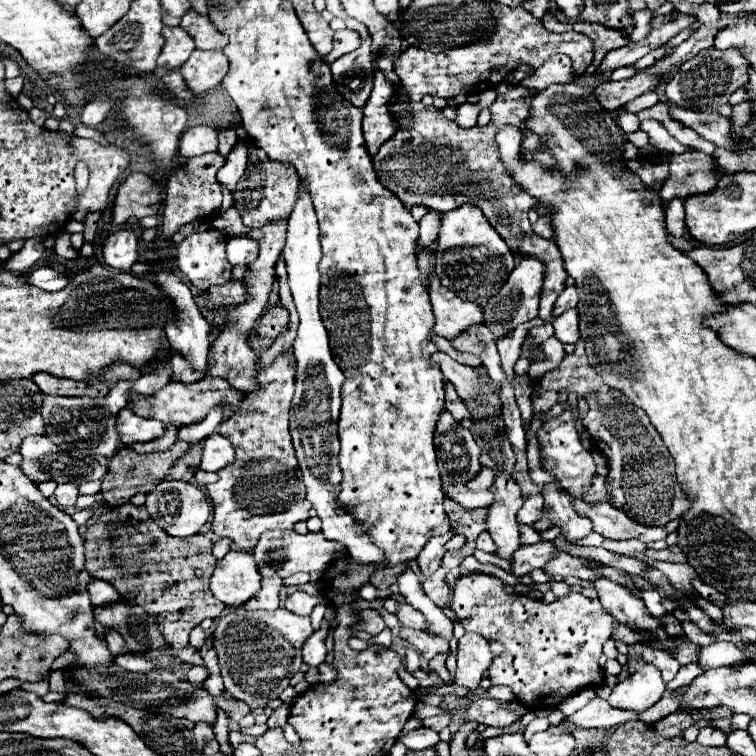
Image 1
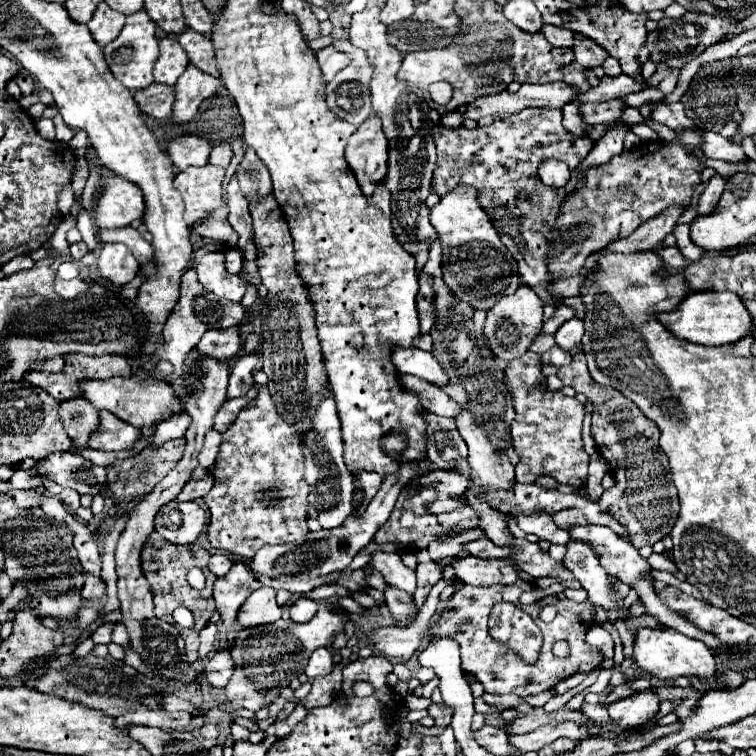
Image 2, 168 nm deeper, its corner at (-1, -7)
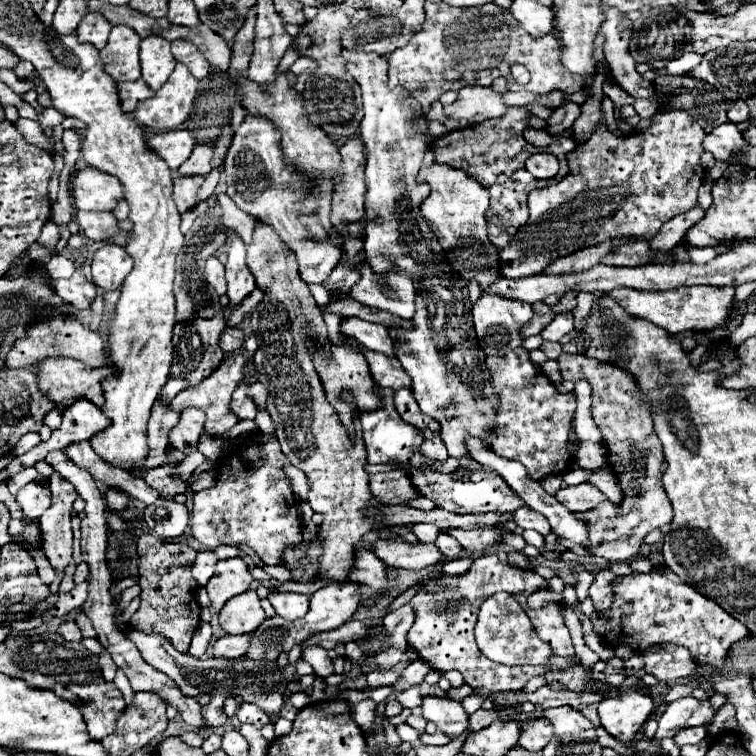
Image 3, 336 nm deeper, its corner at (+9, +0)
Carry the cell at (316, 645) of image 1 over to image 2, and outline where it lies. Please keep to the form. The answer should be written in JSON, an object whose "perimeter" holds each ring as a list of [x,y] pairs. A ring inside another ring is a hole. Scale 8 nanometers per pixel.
{"perimeter":[[[320,648],[320,650],[314,650],[304,672],[308,678],[316,678],[316,676],[324,676],[324,674],[330,674],[334,668],[334,660],[332,660],[332,654],[328,648]]]}

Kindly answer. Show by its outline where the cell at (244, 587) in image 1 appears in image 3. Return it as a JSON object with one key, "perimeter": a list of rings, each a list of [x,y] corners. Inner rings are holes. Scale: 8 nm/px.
{"perimeter":[[[236,557],[236,559],[218,561],[216,573],[206,585],[206,591],[212,601],[212,609],[216,613],[220,613],[224,603],[230,597],[240,595],[242,591],[250,589],[250,583],[252,583],[252,575],[250,575],[248,563],[244,559]]]}

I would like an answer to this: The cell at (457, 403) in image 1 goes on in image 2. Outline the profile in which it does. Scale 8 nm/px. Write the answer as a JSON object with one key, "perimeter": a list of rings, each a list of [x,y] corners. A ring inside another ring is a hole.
{"perimeter":[[[400,374],[400,384],[404,386],[404,390],[412,390],[420,394],[420,402],[424,402],[424,410],[430,410],[438,416],[452,416],[452,418],[460,414],[460,406],[456,406],[456,402],[442,388],[438,390],[438,386],[408,374]]]}

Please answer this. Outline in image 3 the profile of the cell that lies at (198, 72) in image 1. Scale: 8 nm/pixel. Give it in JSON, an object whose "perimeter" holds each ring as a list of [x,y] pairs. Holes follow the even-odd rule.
{"perimeter":[[[176,63],[176,69],[162,89],[134,111],[138,125],[158,131],[180,127],[190,115],[198,83],[200,81],[188,71],[186,65]]]}

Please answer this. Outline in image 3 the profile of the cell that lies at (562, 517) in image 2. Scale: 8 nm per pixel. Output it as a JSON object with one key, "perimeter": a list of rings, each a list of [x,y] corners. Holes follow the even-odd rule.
{"perimeter":[[[580,483],[574,487],[564,487],[556,493],[556,499],[566,505],[566,509],[570,509],[572,513],[582,513],[588,511],[590,507],[594,507],[596,503],[600,503],[602,499],[606,499],[604,493],[600,493],[594,485],[590,483]]]}

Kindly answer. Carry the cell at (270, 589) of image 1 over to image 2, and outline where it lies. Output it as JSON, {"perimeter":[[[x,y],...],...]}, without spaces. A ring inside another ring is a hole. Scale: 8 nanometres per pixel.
{"perimeter":[[[268,586],[254,590],[254,594],[240,608],[240,614],[236,620],[240,628],[274,624],[276,620],[280,620],[280,606],[276,604],[276,590]]]}

